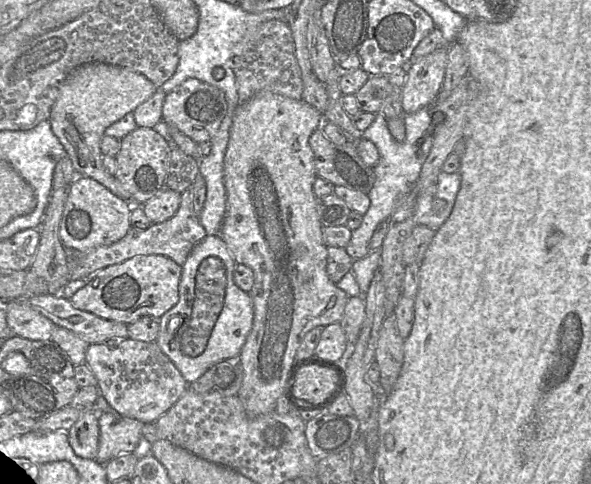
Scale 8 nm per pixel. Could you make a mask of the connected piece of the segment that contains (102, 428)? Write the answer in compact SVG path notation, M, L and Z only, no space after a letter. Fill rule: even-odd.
M100 412L98 425L99 447L96 460L103 465L120 454L132 453L143 436L144 423L116 412Z

